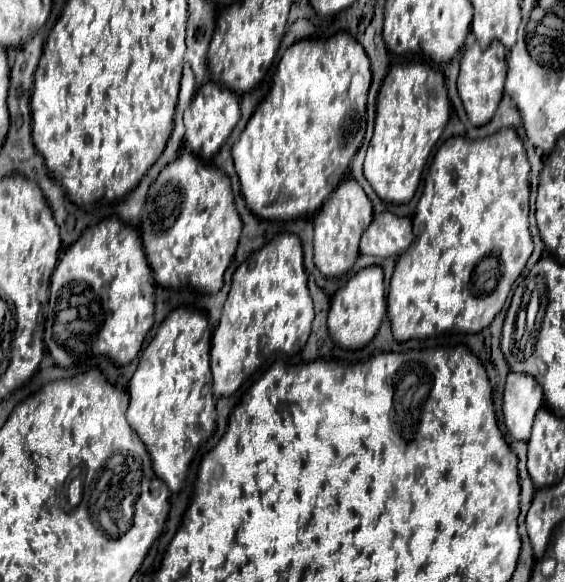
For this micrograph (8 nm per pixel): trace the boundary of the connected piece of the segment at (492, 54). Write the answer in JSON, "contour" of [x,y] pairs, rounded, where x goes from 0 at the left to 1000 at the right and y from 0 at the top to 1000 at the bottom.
{"contour":[[[873,72],[862,86],[851,86],[848,79],[823,82],[823,89],[816,96],[816,124],[809,134],[809,155],[819,172],[823,192],[830,199],[830,210],[837,216],[858,216],[873,203],[873,196],[887,175],[894,127],[897,127],[894,96],[897,96],[897,86],[887,72]]]}

